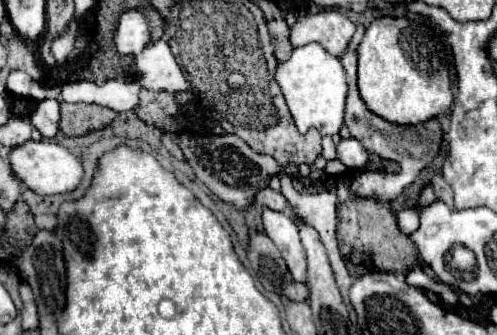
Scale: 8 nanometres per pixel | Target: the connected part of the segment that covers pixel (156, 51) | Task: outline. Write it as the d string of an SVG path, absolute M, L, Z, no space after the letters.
M147 43L147 47L135 55L135 71L139 85L151 91L187 91L189 83L177 65L167 43Z

